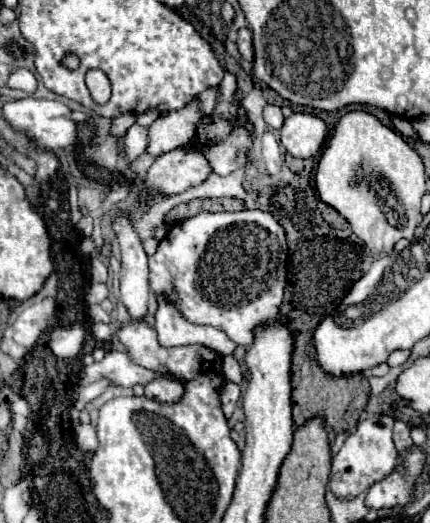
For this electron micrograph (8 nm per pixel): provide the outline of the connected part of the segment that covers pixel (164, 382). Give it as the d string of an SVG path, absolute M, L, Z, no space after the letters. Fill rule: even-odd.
M154 378L144 386L144 394L158 402L176 402L182 396L182 384L168 378Z

